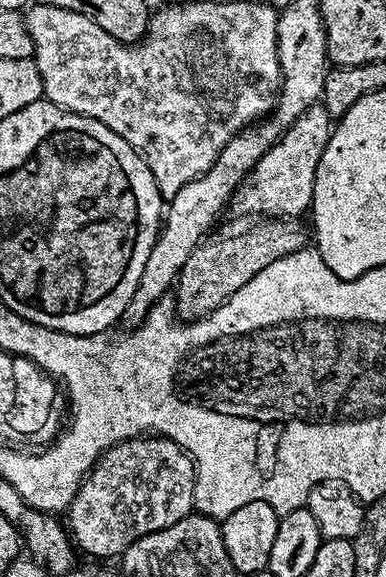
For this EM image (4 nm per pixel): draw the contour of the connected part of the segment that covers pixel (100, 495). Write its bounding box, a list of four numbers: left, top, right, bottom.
[67,438,197,557]

